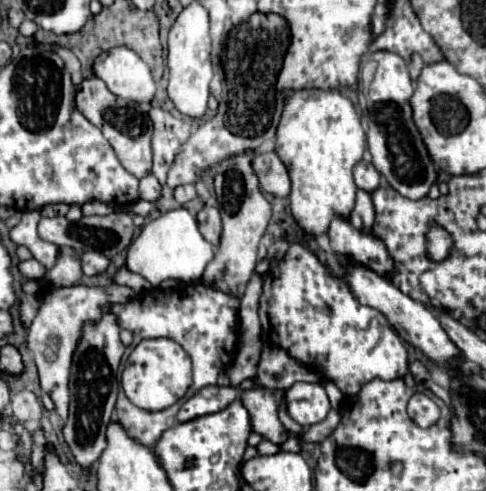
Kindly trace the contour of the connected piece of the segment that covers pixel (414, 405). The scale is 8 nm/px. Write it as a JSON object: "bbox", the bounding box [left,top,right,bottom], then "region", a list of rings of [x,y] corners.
{"bbox":[407,392,439,427],"region":[[[416,392],[407,405],[409,417],[419,427],[431,427],[439,419],[439,408],[435,401],[424,393]]]}

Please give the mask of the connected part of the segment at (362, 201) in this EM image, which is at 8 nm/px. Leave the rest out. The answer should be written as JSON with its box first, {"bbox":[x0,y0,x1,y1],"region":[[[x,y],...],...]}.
{"bbox":[349,189,375,231],"region":[[[359,189],[359,191],[357,191],[355,209],[353,209],[349,221],[351,221],[351,225],[353,225],[355,229],[359,229],[359,231],[369,231],[371,225],[373,225],[373,217],[375,217],[375,213],[373,213],[371,195],[369,195],[367,191]]]}

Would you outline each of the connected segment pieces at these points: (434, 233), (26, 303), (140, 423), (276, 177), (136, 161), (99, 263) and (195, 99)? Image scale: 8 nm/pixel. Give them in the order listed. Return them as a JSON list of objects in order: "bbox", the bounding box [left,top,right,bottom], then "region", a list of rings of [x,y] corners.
[{"bbox":[429,227,453,261],"region":[[[433,227],[429,231],[429,257],[433,257],[433,261],[443,261],[449,255],[449,249],[453,249],[449,233],[445,233],[445,229]]]},{"bbox":[19,295,39,327],"region":[[[23,295],[19,301],[19,319],[23,323],[23,327],[29,327],[37,309],[39,309],[39,295]]]},{"bbox":[117,391,181,445],"region":[[[119,391],[119,399],[117,399],[117,421],[123,425],[123,429],[127,431],[127,435],[131,439],[135,439],[141,445],[155,445],[157,439],[161,437],[161,433],[169,427],[173,427],[177,423],[177,411],[179,411],[181,403],[163,409],[163,411],[143,411],[139,407],[135,407],[121,391]]]},{"bbox":[253,153,291,197],"region":[[[259,153],[253,161],[253,169],[259,177],[261,189],[275,195],[275,197],[287,197],[291,191],[289,173],[283,165],[283,161],[277,157],[277,153]]]},{"bbox":[77,77,153,179],"region":[[[99,77],[83,79],[83,83],[77,89],[77,109],[95,125],[101,129],[105,139],[113,145],[121,165],[135,175],[137,179],[151,173],[151,133],[153,125],[151,119],[141,111],[141,107],[133,101],[125,101],[117,95],[113,95],[107,85]]]},{"bbox":[81,253,109,275],"region":[[[83,253],[81,257],[81,263],[83,263],[83,273],[85,275],[99,275],[103,273],[107,267],[109,267],[109,257],[105,257],[103,253]]]},{"bbox":[167,1,211,117],"region":[[[191,1],[177,15],[167,41],[167,67],[169,67],[169,99],[187,117],[203,117],[207,111],[211,71],[211,39],[209,39],[209,15],[199,1]]]}]

